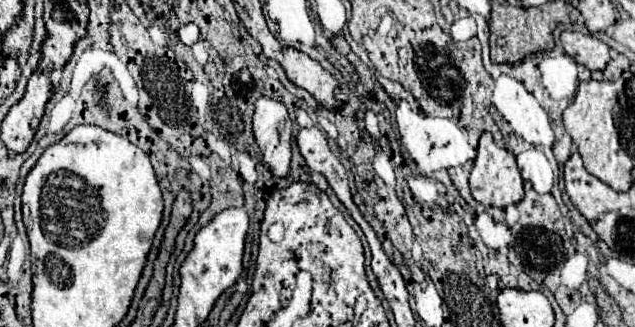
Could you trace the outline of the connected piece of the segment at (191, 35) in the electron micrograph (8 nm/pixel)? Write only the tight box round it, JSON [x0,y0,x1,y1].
[178,24,200,46]

